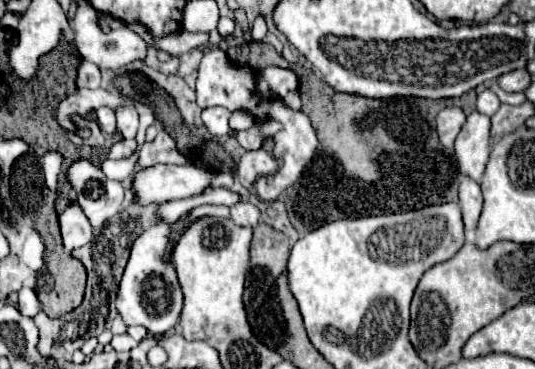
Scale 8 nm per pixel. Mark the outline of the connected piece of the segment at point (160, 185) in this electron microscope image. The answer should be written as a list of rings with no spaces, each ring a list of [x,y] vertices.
[[[156,165],[150,169],[142,169],[134,179],[134,193],[138,195],[140,205],[148,203],[166,203],[172,199],[188,199],[192,195],[204,193],[206,189],[216,187],[232,187],[232,177],[228,173],[214,173],[210,169],[202,169],[196,165]]]

